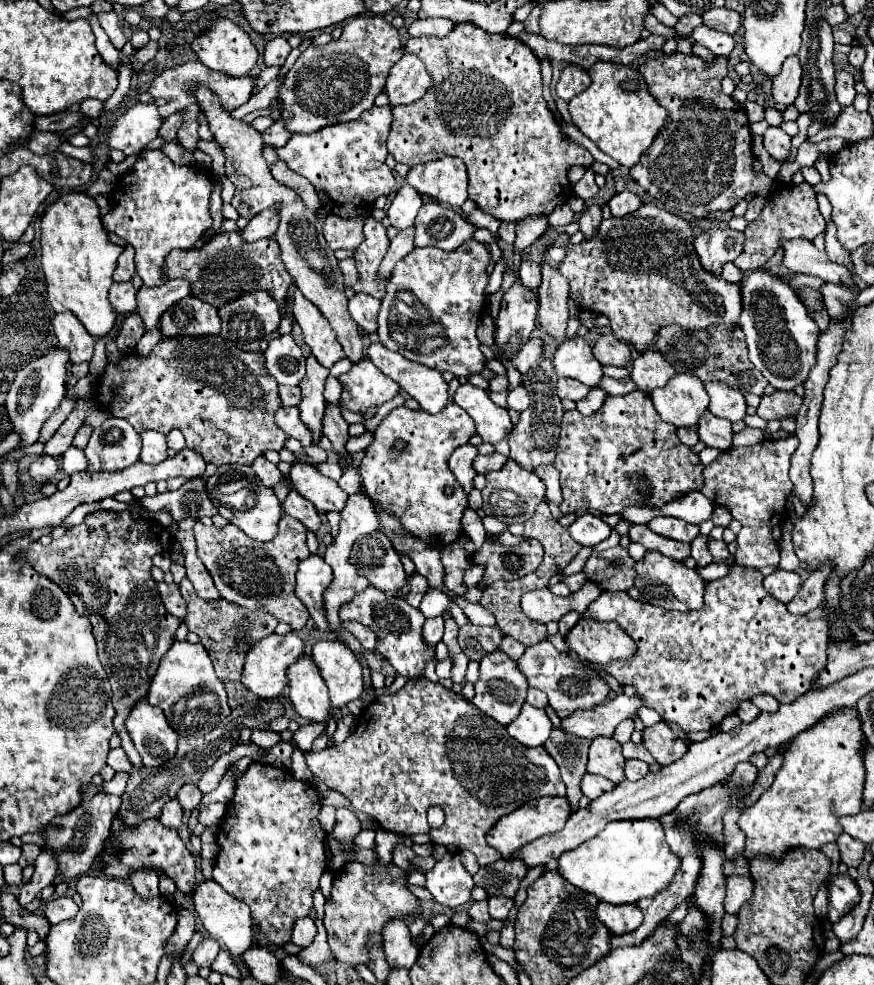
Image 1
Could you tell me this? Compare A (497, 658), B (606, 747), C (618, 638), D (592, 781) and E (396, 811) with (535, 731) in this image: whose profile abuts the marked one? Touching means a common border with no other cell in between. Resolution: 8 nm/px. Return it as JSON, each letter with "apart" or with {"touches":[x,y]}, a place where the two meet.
{"A":{"touches":[517,715]},"B":"apart","C":"apart","D":"apart","E":{"touches":[519,741]}}

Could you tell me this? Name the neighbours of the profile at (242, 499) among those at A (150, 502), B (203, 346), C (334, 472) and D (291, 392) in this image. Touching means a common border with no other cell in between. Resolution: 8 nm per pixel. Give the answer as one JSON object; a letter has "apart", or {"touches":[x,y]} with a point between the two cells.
{"A":{"touches":[209,497]},"B":{"touches":[234,463]},"C":"apart","D":"apart"}

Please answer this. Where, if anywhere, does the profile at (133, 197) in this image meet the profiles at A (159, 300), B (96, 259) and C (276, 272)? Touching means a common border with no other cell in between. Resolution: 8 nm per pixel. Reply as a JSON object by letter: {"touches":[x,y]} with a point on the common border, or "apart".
{"A":{"touches":[155,286]},"B":{"touches":[102,225]},"C":{"touches":[168,255]}}

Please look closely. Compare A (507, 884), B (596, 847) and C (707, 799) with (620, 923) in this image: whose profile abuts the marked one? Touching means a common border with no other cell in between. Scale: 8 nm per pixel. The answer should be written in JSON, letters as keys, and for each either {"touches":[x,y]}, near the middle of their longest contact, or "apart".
{"A":"apart","B":{"touches":[616,905]},"C":{"touches":[637,926]}}

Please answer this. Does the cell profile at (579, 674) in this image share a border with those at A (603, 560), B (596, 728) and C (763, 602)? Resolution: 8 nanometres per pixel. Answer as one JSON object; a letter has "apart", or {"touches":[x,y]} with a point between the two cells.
{"A":"apart","B":{"touches":[584,709]},"C":{"touches":[582,663]}}

